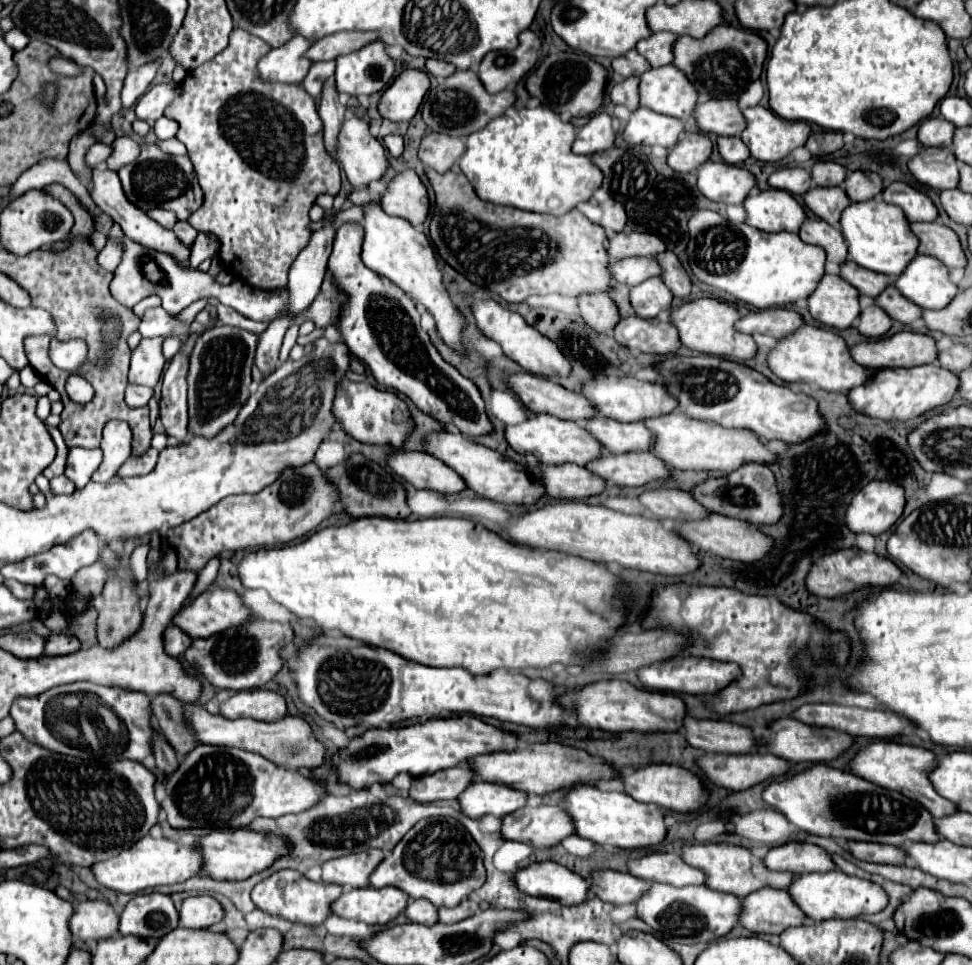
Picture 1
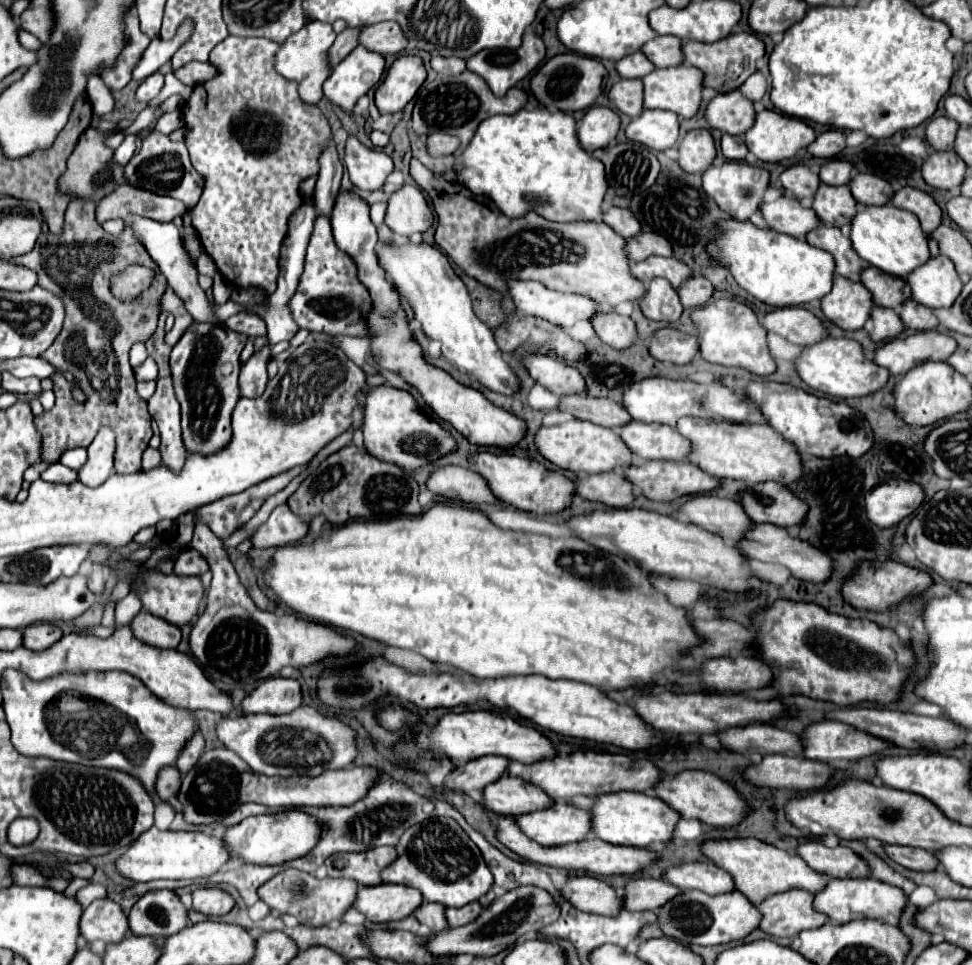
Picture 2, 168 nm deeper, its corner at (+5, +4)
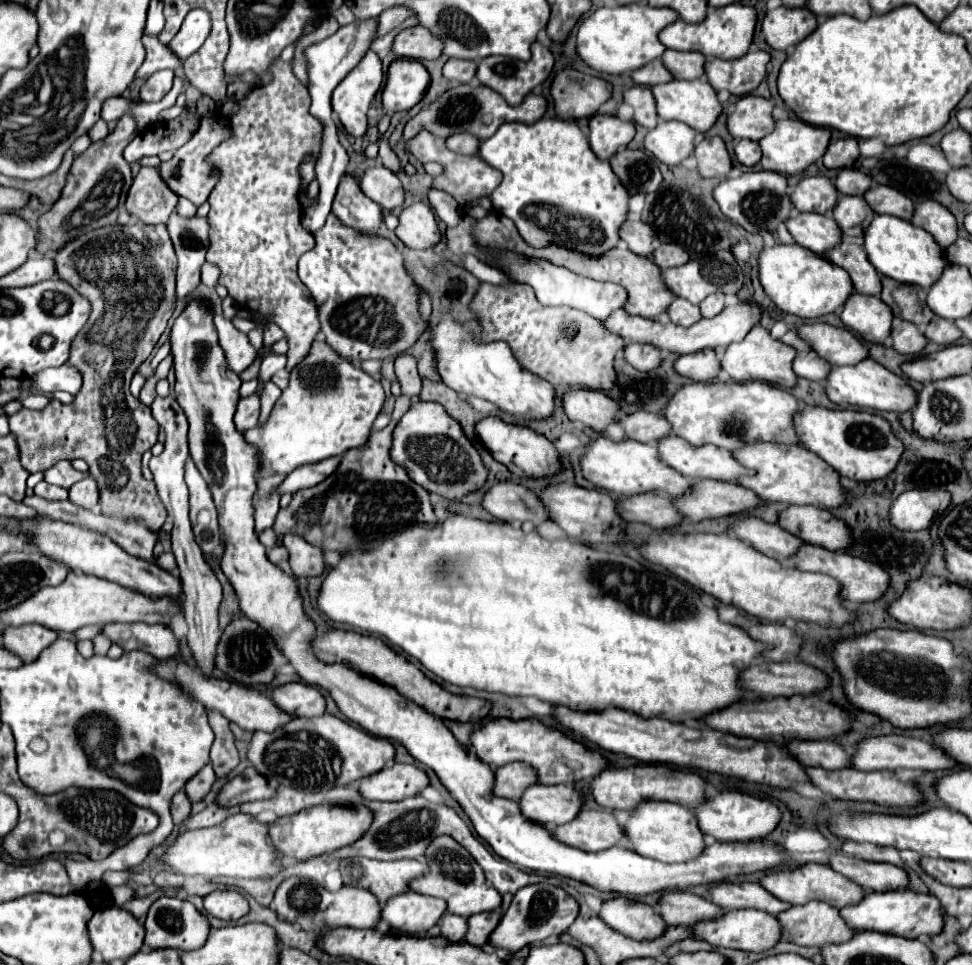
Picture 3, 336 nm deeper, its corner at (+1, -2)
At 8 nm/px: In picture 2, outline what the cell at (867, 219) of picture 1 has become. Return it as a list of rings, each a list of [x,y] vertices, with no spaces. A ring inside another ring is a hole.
[[[860,206],[858,214],[852,220],[850,240],[858,256],[872,266],[884,270],[886,274],[906,278],[910,270],[922,266],[930,258],[928,238],[920,230],[920,222],[912,212],[900,210],[896,206]]]

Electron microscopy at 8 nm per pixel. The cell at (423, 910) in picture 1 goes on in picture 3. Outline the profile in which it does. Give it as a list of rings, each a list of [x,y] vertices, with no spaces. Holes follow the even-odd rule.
[[[448,912],[440,918],[438,926],[440,926],[440,936],[444,936],[446,940],[452,940],[452,942],[460,942],[464,938],[464,932],[468,930],[466,918],[448,914]]]

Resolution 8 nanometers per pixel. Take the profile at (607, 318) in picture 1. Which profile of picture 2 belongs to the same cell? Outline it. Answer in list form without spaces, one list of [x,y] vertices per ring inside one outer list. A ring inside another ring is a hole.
[[[614,310],[598,314],[592,324],[600,340],[612,348],[626,350],[636,342],[636,324],[630,318],[616,314]]]

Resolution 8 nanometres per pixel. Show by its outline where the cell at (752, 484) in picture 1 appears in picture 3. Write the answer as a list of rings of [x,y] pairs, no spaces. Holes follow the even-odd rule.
[[[788,506],[780,512],[778,526],[794,536],[800,536],[808,544],[824,546],[826,550],[844,550],[844,544],[848,544],[848,528],[844,528],[844,524],[840,524],[840,520],[836,520],[828,510],[816,506]]]

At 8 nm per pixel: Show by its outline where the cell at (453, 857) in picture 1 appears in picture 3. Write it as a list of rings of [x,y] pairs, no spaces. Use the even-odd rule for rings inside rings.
[[[436,836],[424,854],[426,854],[428,874],[412,880],[408,884],[408,890],[426,894],[426,896],[444,898],[446,910],[452,914],[464,916],[464,918],[478,914],[478,912],[494,910],[502,904],[502,896],[498,894],[496,888],[492,888],[492,884],[488,884],[476,858],[462,844],[458,844],[452,836]]]

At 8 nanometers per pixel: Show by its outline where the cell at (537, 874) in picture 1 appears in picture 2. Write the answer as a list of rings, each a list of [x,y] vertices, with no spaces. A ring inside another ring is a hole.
[[[594,876],[570,878],[562,888],[562,894],[582,912],[592,914],[618,914],[624,908],[624,898],[606,882]]]

